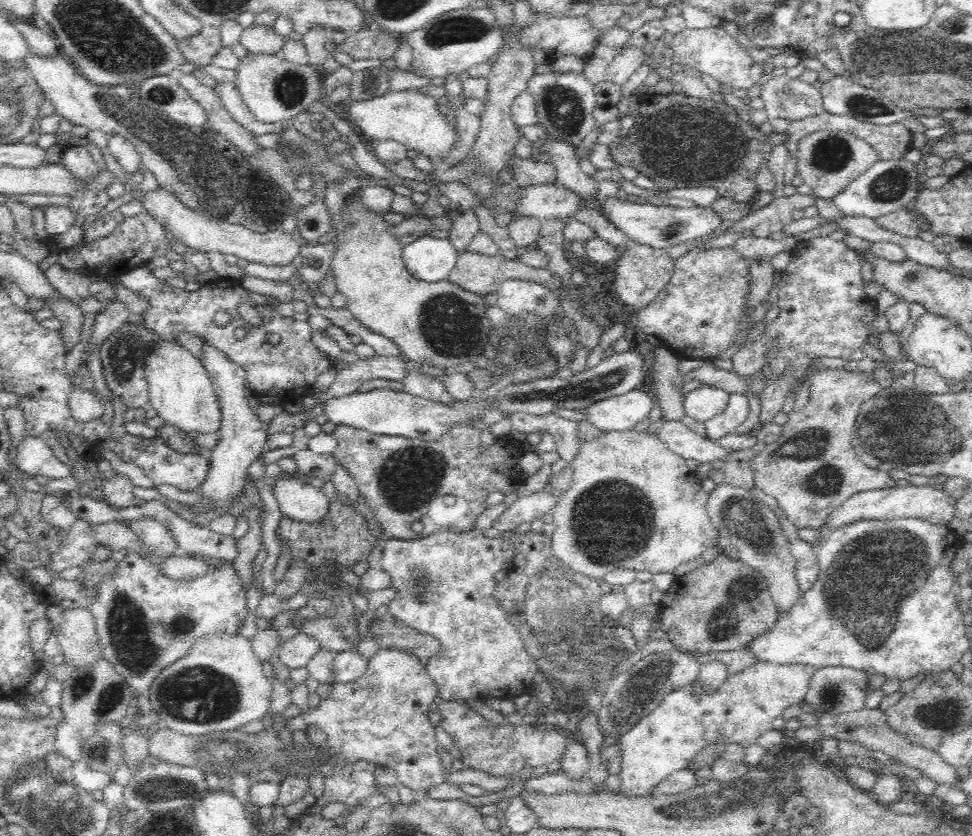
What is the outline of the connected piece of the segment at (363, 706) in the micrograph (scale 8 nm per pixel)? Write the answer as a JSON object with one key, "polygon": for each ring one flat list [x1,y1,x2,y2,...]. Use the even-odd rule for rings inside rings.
{"polygon":[[378,648,367,659,364,672,356,680,347,683,335,682,329,695,317,710,307,716,294,716,275,722,279,732,298,733,304,726,316,725,325,736,323,756,326,758,326,770,336,770,338,766,356,766,358,761,365,760,372,766,386,766,394,770,398,785,410,788,415,795,426,795,434,788,446,782,446,770,440,758,441,747,434,736,435,727,429,722,429,708,434,699,439,696,435,680,426,674,426,666,419,660,400,650]]}

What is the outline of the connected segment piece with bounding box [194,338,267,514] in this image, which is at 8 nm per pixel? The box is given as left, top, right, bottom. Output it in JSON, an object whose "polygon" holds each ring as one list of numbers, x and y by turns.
{"polygon":[[202,338,200,344,200,360,212,383,212,390,215,394,222,417,220,427,220,440,215,449,210,452,210,465,204,484,200,487,204,493,204,500,196,505,195,514,205,510,205,506,216,499,216,508,221,508,226,513,226,508,234,502,243,500,238,497,244,490,242,477,251,472,258,458,258,453,265,448,267,440,263,431,263,422,258,420,255,410,248,406,247,398,244,396,245,371,238,367,218,347,206,342]]}

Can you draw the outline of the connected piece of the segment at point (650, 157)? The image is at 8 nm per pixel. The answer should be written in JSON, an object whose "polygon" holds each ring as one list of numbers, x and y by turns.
{"polygon":[[649,91,647,95,640,98,632,128,608,144,608,155,614,168,634,168,665,191,706,186,714,188,719,198,730,198,734,202,751,204,757,198,756,176,760,166,769,162,774,147,785,142,787,135,784,132,760,132,758,127,739,116,726,102,698,99,678,92,660,96]]}

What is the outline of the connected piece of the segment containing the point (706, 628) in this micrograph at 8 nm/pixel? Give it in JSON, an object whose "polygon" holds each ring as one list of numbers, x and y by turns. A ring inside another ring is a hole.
{"polygon":[[722,552,712,562,703,563,688,574,675,578,657,606,658,628,664,632,664,638,675,649,696,654,728,652,750,646,776,624,780,612,772,599,769,585,760,572,736,558,728,558]]}

